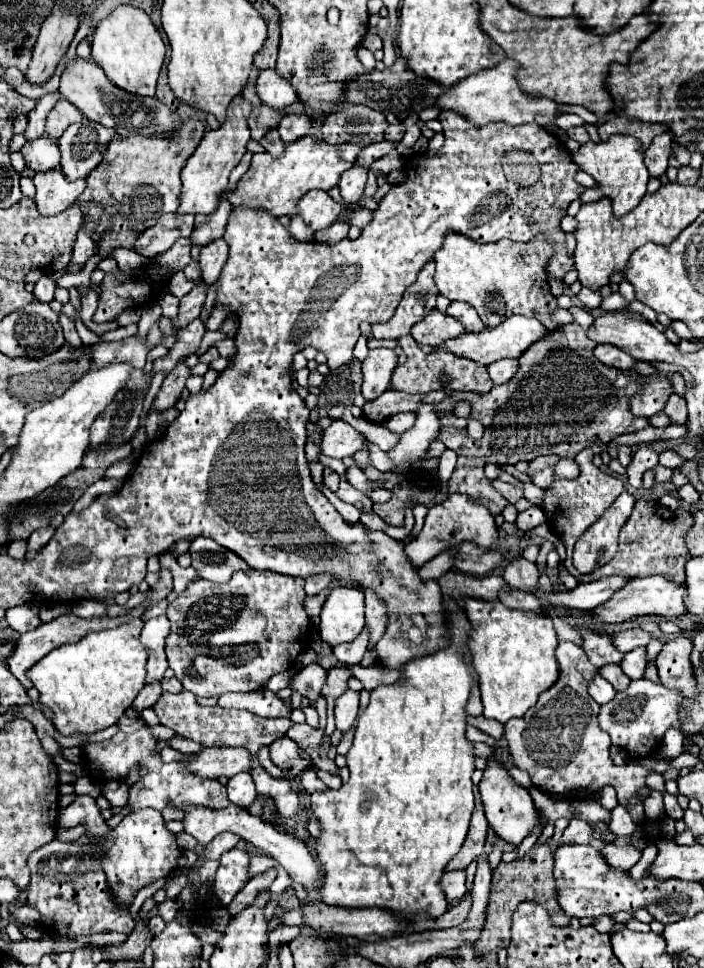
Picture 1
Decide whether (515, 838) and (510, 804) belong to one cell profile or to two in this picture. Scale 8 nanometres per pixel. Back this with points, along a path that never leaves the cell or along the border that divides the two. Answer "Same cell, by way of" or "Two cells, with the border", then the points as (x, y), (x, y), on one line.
Same cell, by way of (508, 820)

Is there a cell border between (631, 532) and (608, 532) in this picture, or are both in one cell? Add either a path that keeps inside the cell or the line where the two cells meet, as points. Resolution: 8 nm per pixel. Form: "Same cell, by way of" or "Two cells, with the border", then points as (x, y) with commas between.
Two cells, with the border (578, 575), (592, 573), (595, 568), (604, 567), (607, 562), (610, 562), (616, 556), (619, 549), (620, 529), (633, 513), (637, 501)

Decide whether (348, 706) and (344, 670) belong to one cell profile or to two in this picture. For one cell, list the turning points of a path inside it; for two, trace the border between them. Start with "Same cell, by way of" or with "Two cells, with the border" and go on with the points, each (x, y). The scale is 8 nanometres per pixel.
Two cells, with the border (336, 729), (336, 720), (334, 713), (335, 704), (338, 700), (338, 697), (341, 697), (348, 688)

